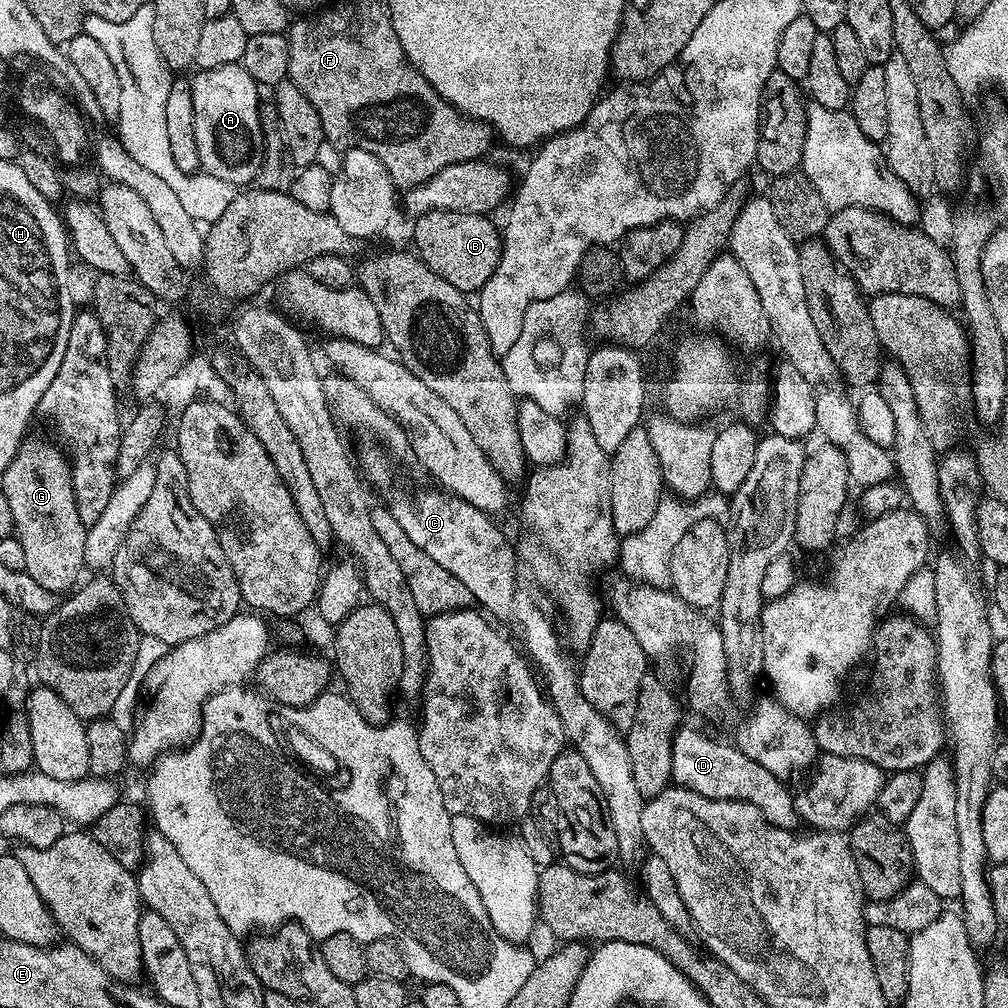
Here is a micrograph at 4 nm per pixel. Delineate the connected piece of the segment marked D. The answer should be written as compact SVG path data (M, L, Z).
M681 727L672 739L672 784L689 788L691 792L706 798L741 800L752 804L779 828L795 829L801 823L793 793L788 793L781 777L770 774L766 766L758 766L754 758L746 758L746 754L742 754L735 743L723 744L720 740L711 740L696 728Z

